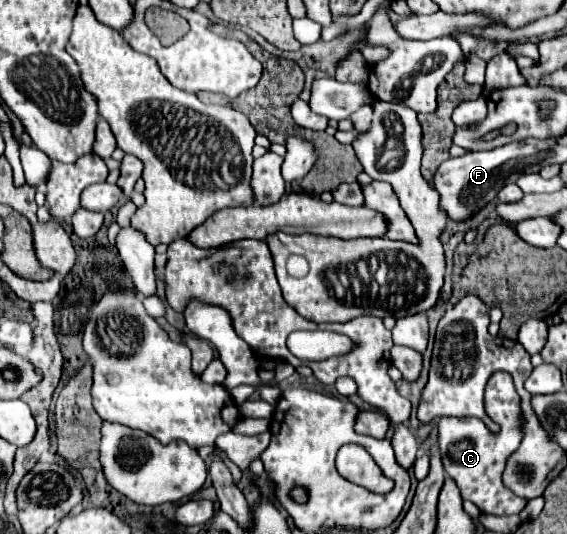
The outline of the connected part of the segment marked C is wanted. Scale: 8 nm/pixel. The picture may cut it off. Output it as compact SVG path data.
M441 418L437 422L437 430L439 430L437 436L443 468L447 476L451 476L457 482L463 500L473 502L483 514L495 514L495 516L511 516L523 510L525 500L515 496L501 484L505 458L523 440L523 430L517 422L513 426L503 428L499 434L491 434L479 418Z

